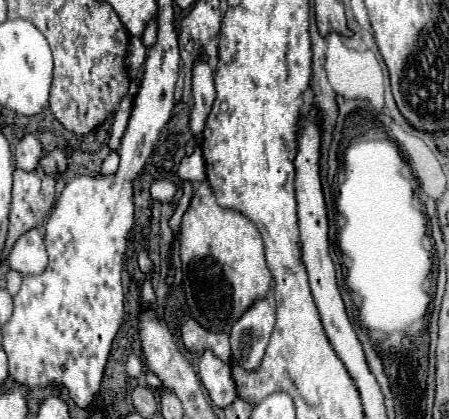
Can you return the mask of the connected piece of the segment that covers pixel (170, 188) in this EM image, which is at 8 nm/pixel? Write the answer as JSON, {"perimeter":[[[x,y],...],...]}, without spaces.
{"perimeter":[[[157,179],[151,183],[149,191],[151,191],[153,199],[173,199],[177,193],[177,187],[175,187],[175,183],[171,183],[167,179]]]}

